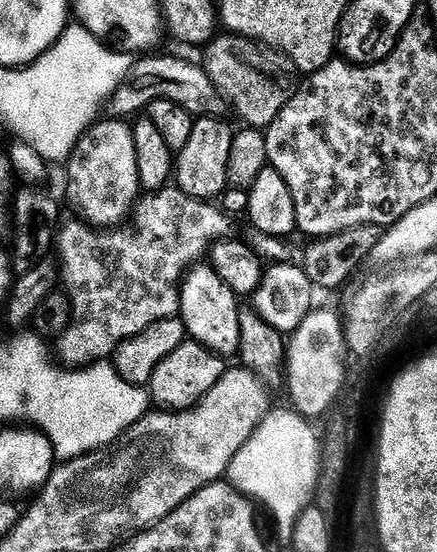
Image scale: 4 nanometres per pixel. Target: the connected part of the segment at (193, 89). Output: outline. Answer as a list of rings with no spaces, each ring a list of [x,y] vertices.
[[[146,57],[143,61],[135,60],[128,75],[110,93],[104,109],[111,118],[126,119],[129,113],[141,114],[156,99],[172,99],[172,103],[180,103],[195,118],[217,114],[220,106],[218,88],[201,64],[193,65],[182,57]]]

